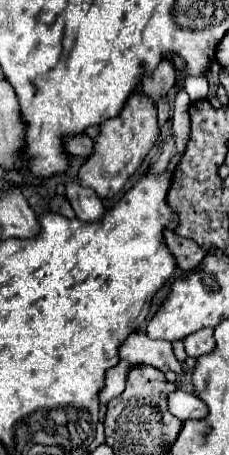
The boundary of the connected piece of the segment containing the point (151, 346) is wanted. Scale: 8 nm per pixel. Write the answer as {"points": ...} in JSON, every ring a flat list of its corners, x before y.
{"points":[[133,332,125,344,119,350,121,360,131,362,133,366,137,364,149,364,161,372,173,370,175,374,183,374,183,366,181,362,173,356,171,350,171,342,165,340,151,340,147,334,139,334]]}

